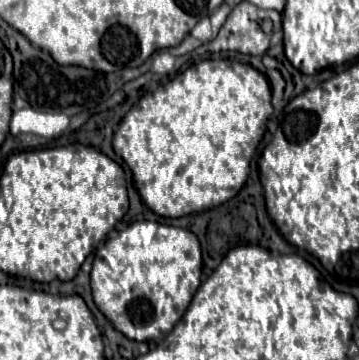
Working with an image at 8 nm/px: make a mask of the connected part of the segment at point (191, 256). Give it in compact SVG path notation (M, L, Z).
M137 221L109 237L97 251L91 269L93 301L127 339L165 339L183 317L201 285L201 247L195 233L157 221Z

